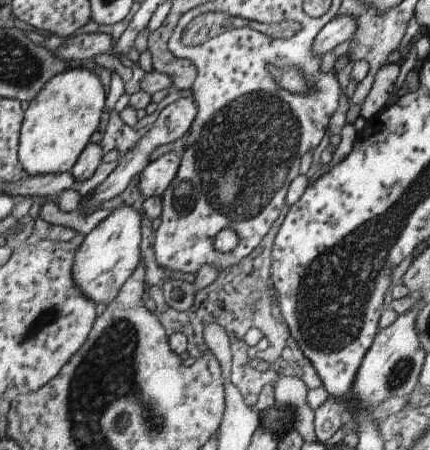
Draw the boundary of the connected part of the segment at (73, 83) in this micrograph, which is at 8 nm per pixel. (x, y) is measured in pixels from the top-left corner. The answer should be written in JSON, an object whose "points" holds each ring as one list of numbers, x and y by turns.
{"points":[[84,67,59,73,41,89,24,111,18,138,18,162,29,178,71,172,101,123,106,96,101,79]]}

